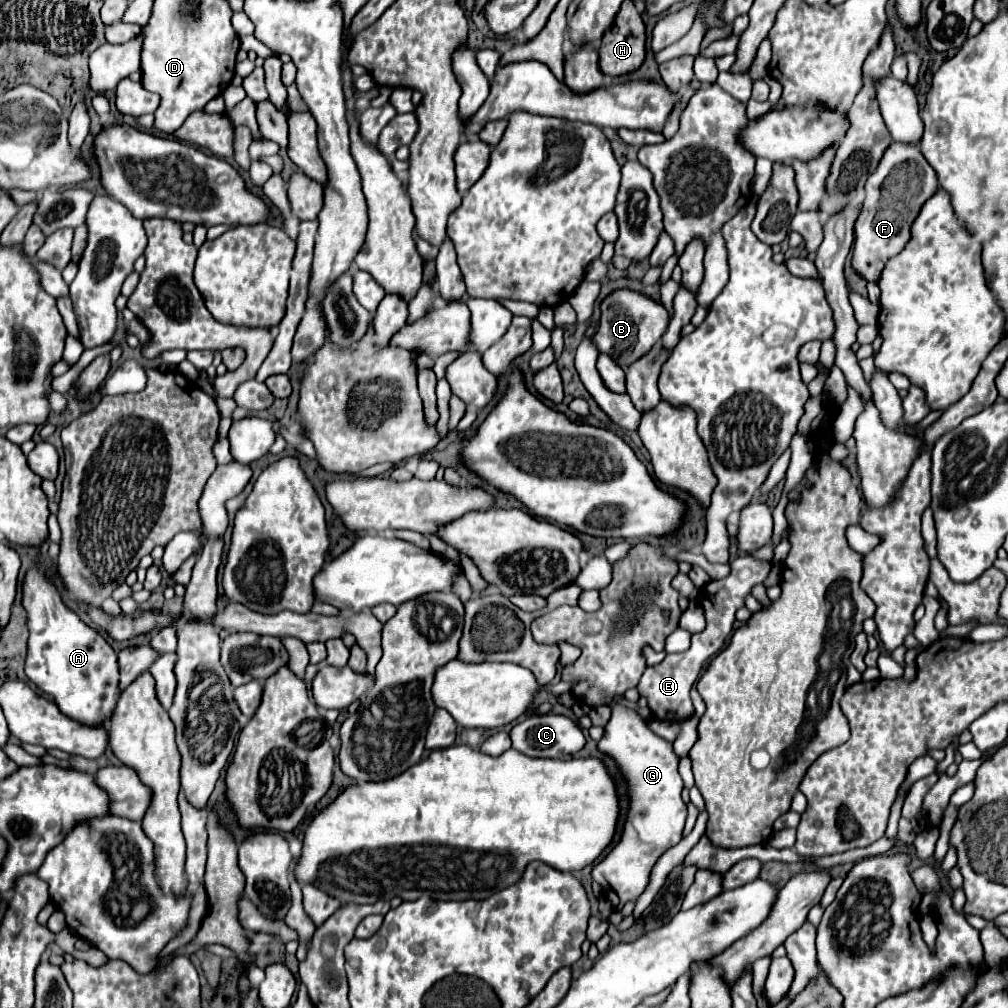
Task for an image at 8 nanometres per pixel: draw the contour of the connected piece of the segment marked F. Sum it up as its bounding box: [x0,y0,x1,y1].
[851,143,939,283]

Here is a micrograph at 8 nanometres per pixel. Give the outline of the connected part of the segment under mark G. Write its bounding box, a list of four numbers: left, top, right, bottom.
[591,705,687,911]

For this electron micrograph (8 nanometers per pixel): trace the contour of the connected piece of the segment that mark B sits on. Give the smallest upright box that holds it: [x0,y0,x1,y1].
[593,291,669,369]

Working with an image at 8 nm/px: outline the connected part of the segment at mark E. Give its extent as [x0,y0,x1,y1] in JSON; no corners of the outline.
[639,557,771,721]

